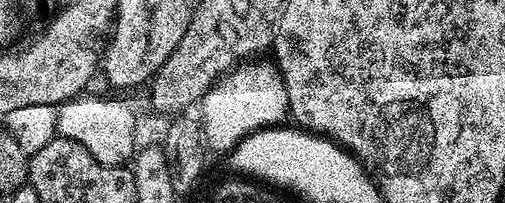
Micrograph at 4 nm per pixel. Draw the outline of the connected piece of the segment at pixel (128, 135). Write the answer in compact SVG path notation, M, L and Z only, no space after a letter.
M81 95L78 98L61 103L57 109L57 133L63 137L82 144L84 148L107 166L121 166L129 163L135 157L136 118L131 108L124 102L114 98L88 98Z

